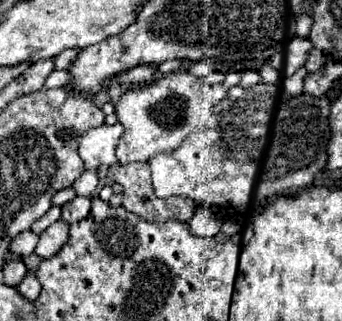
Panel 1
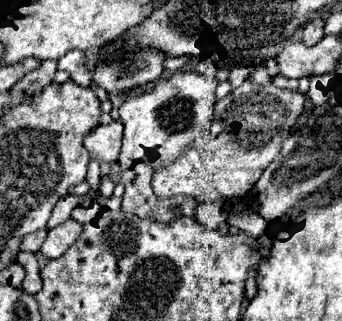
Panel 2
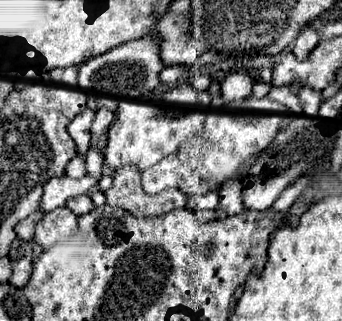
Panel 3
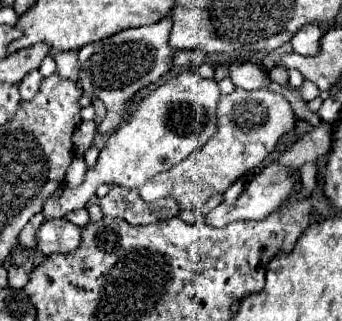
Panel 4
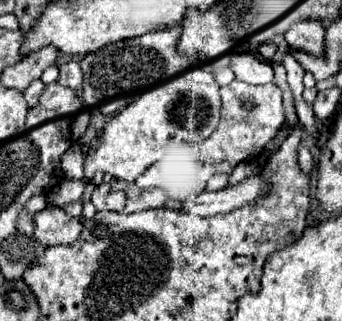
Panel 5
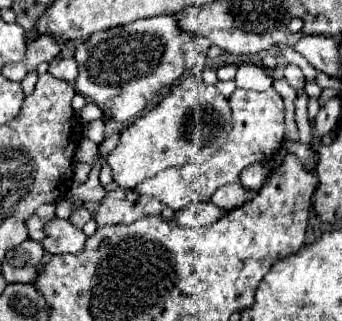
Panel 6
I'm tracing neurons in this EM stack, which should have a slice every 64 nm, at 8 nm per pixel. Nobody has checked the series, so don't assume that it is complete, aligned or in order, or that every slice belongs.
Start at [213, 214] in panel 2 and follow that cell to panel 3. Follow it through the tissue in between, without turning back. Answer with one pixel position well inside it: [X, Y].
[209, 202]

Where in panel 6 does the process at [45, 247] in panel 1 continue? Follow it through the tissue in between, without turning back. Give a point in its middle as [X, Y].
[62, 237]

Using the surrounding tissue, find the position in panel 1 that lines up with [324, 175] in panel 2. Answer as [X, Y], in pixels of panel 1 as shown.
[298, 173]

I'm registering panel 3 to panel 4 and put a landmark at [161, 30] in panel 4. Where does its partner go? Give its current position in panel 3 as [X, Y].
[160, 41]

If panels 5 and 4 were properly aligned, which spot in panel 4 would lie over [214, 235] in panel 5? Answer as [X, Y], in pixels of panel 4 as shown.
[218, 244]

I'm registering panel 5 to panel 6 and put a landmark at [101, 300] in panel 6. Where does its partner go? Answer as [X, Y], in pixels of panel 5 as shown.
[97, 290]

